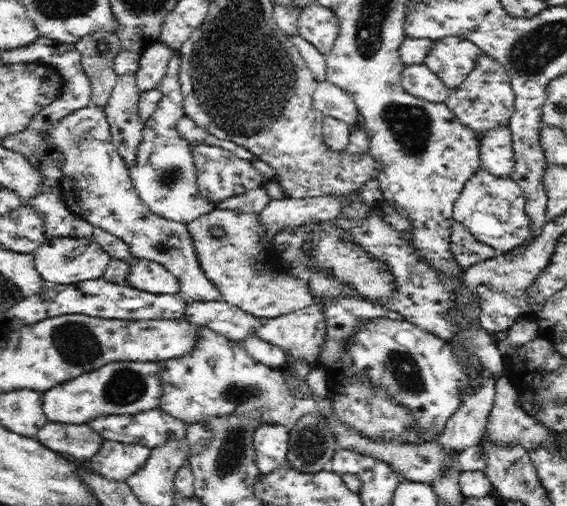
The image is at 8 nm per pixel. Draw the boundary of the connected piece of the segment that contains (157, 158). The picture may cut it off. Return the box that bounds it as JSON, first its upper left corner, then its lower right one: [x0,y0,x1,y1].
[127,51,214,223]

